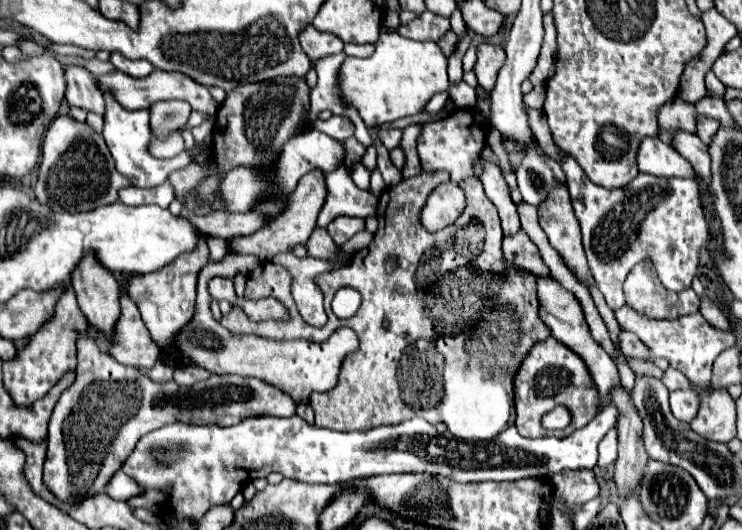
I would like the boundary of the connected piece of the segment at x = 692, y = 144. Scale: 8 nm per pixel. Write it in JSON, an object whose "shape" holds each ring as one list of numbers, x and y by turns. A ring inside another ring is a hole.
{"shape":[[674,130,672,132,672,146,688,162,692,162,692,166,700,174,700,178,704,182,708,182,708,178,710,178,710,158,708,158,706,144,696,134,692,134,692,132]]}

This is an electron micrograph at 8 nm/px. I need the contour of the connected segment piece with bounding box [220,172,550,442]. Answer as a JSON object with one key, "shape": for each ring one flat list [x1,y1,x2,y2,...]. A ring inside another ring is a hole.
{"shape":[[418,174,414,178,402,180,396,186,390,186,380,196,378,204,378,230,374,234,372,244,364,250,362,258,348,260,344,270,330,272,330,290,328,290,328,274,322,274,322,292,324,306,328,314,328,322,324,328,314,328,300,318,296,310,296,302,290,294,290,274,272,262,260,262,246,278,248,298,264,298,272,296,288,306,292,320,290,322,250,322,240,308,232,308,228,316,222,316,220,324,228,328,232,334,256,334,270,340,296,340,304,338,310,342,322,342,340,326,352,328,360,338,360,350,348,354,342,362,342,370,338,376,338,384,328,392,312,392,310,404,314,408,316,426,330,428,338,432,354,432,354,430,370,430,386,424,400,424,408,418,420,416,430,424,446,424,448,432,460,440,482,442,496,438,502,430,512,424,514,414,514,370,520,368,522,360,528,356,530,348,546,340,550,330,538,318,538,296,536,296,536,276,518,270,502,256,502,228,496,206,484,194,484,188,478,178,466,178,460,182,460,188,466,194,466,208,458,216,454,224,444,230,428,232,420,222,420,212,430,196,430,192,450,182,448,174],[386,256,398,256,398,270,392,276,386,276,384,260],[336,288,354,288,362,296,362,304,354,318,336,320,336,314,330,308,330,302,336,294],[516,330,514,340,508,342,506,334]]}

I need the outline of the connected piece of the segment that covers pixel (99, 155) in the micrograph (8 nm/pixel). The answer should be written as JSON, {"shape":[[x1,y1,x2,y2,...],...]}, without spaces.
{"shape":[[58,116,42,144,42,164,38,170,38,182,34,186,36,198,56,212,76,214,80,210,94,210,96,206,108,206,118,200,118,190,132,186,130,178,118,174,114,158,102,138,88,122,78,122,72,116]]}

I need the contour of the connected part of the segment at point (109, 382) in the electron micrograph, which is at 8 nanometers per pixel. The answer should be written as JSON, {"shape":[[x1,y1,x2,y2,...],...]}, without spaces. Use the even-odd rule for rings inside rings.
{"shape":[[82,336,76,342,78,346,78,366,76,366,76,380,74,384,64,390,60,396,52,418,48,426,48,452,44,462,44,484,46,488,56,496,60,504,82,504,88,498,94,498,98,492,102,492,110,478,122,470,126,458,136,448,136,442,160,428,168,422,192,422,192,424,218,424,218,426,234,426,250,416,294,416,296,414,296,402,276,390,274,386,268,386,256,378,242,378,232,374,212,374,208,380,194,384,192,388,182,388,176,382,156,384,152,382,144,372,114,362,112,356,100,350,100,346,88,338]]}

